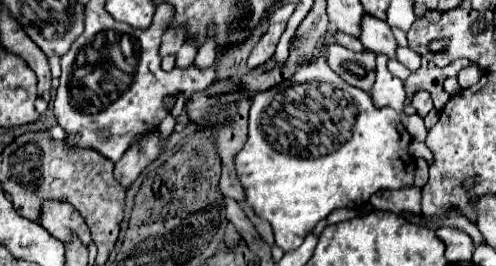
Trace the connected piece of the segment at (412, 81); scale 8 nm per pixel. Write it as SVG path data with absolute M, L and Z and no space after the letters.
M458 59L454 63L450 63L448 67L420 67L418 71L414 71L406 81L404 81L404 87L406 87L406 93L410 95L410 91L422 87L424 91L428 91L434 99L434 107L440 111L444 107L444 103L450 99L450 95L444 91L442 83L444 79L448 77L456 77L460 69L464 69L466 65L470 65L470 61L466 59Z

